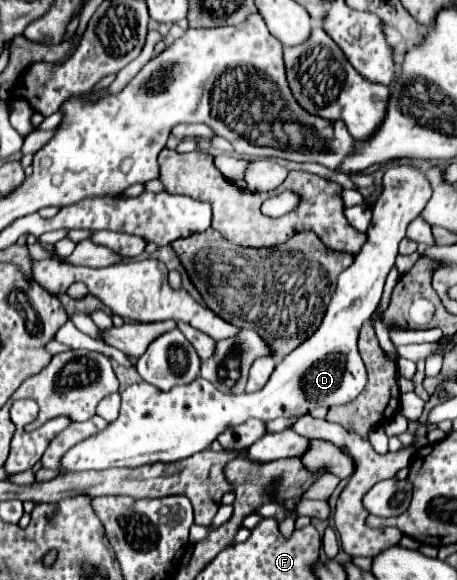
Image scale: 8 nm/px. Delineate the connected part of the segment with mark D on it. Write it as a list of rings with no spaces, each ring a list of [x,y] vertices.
[[[394,165],[386,169],[382,195],[378,205],[372,207],[372,223],[366,233],[368,239],[356,253],[354,263],[338,275],[322,323],[276,365],[264,389],[256,393],[224,395],[204,377],[196,377],[188,385],[176,385],[170,391],[160,391],[150,383],[130,385],[120,393],[122,407],[118,419],[108,423],[104,431],[66,451],[60,459],[60,471],[80,473],[90,469],[174,463],[208,449],[222,431],[250,417],[270,421],[276,417],[306,415],[320,405],[332,407],[356,399],[366,385],[366,367],[356,347],[358,331],[380,303],[386,275],[394,267],[398,243],[404,239],[408,223],[422,213],[430,197],[432,185],[418,167]]]

